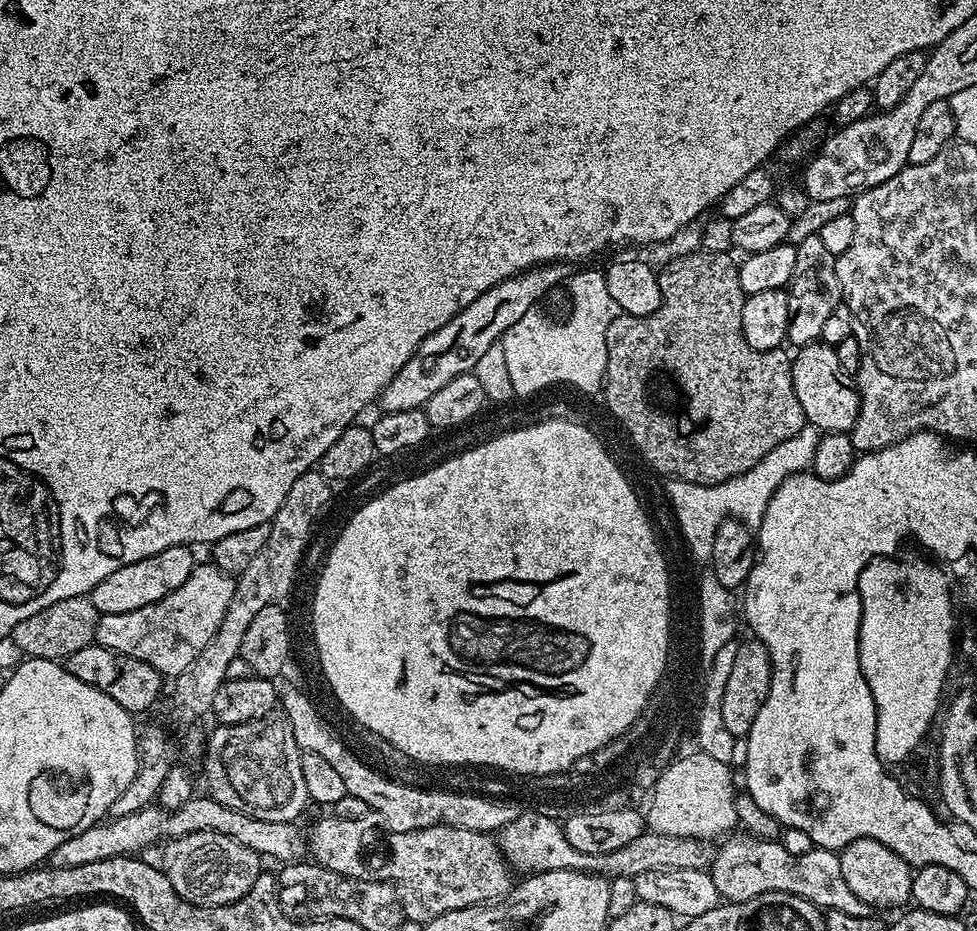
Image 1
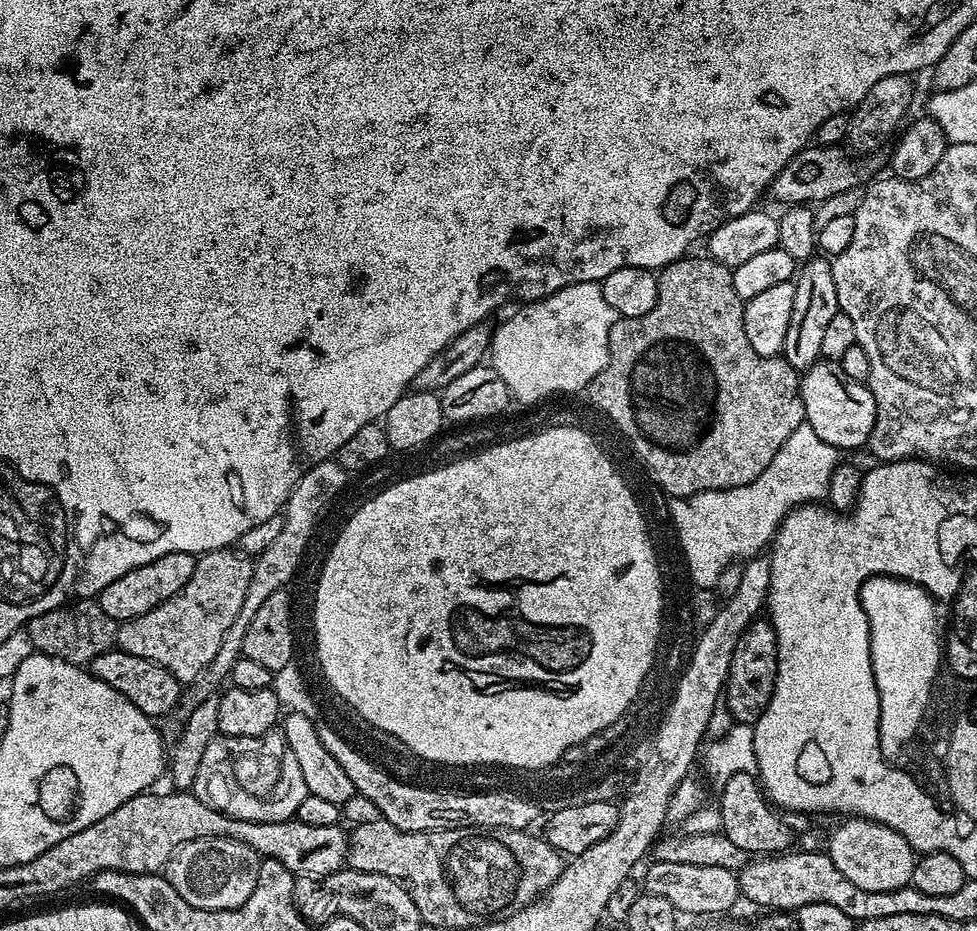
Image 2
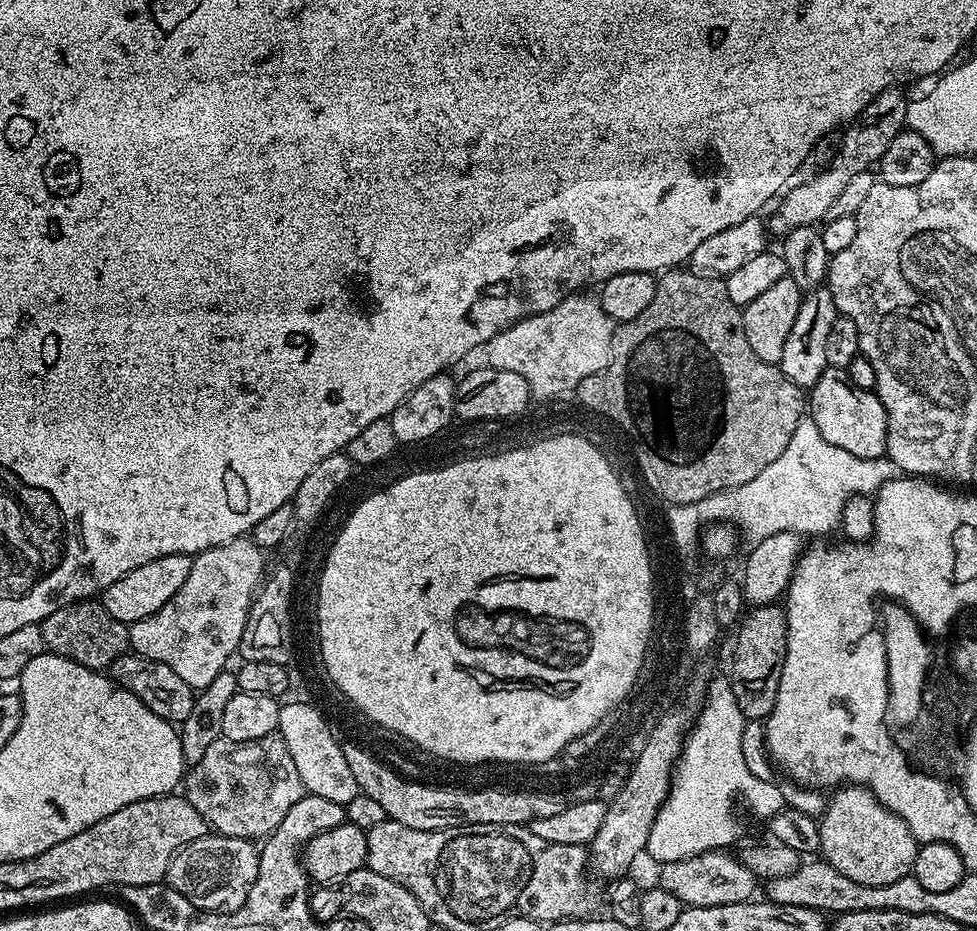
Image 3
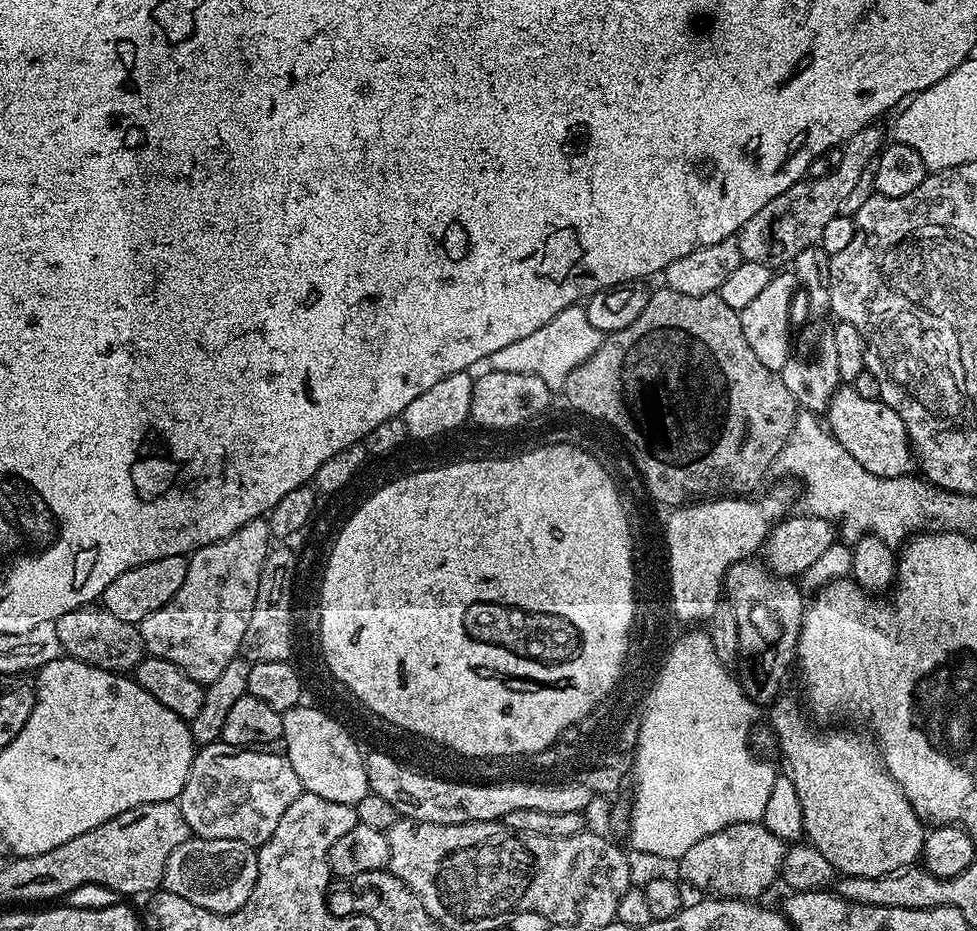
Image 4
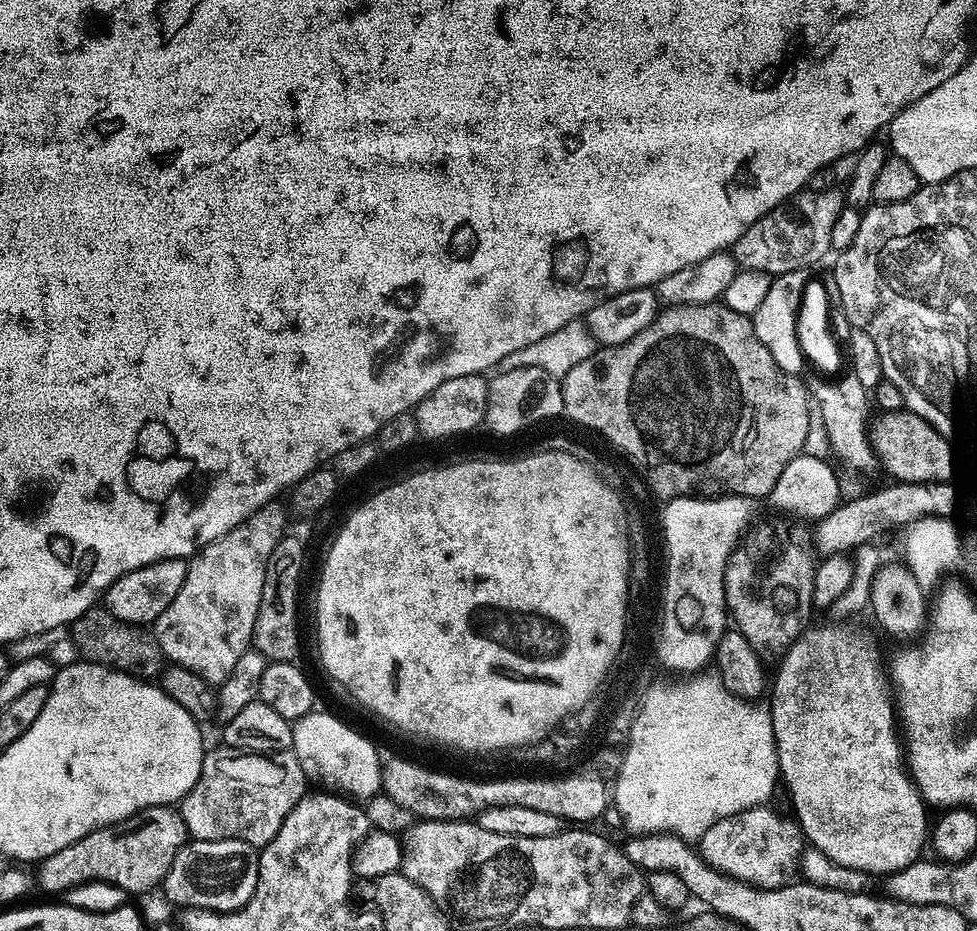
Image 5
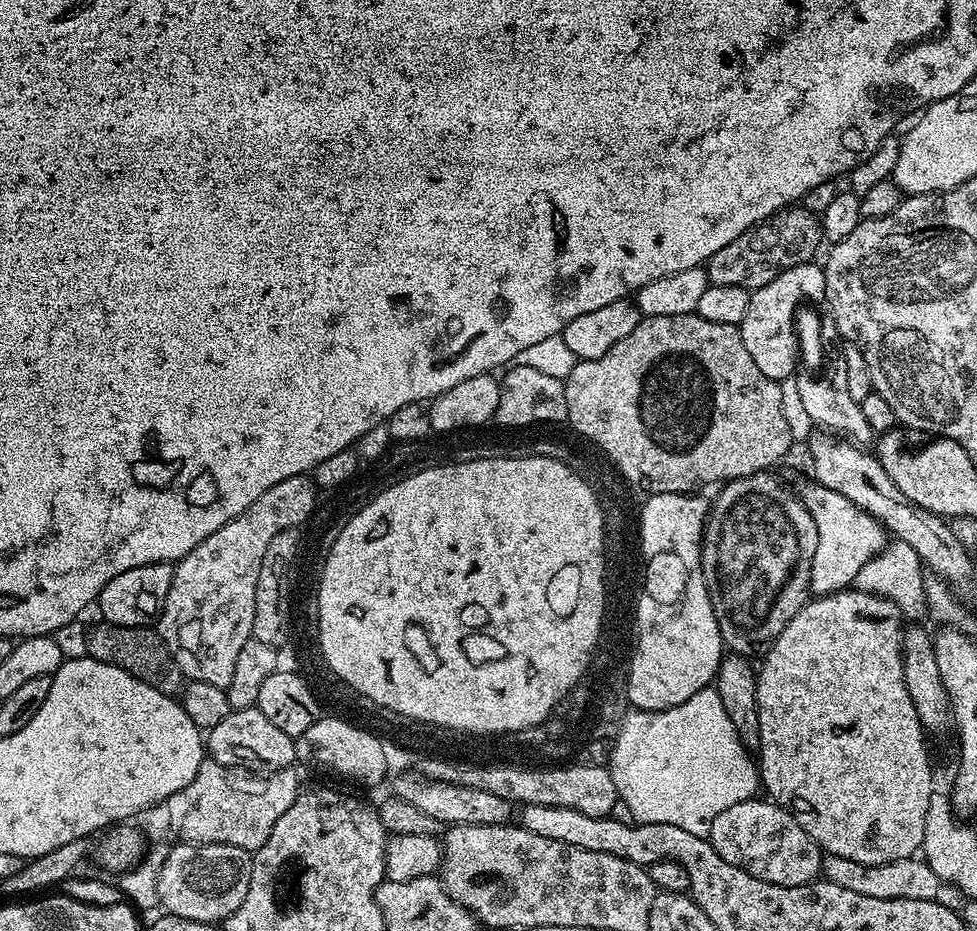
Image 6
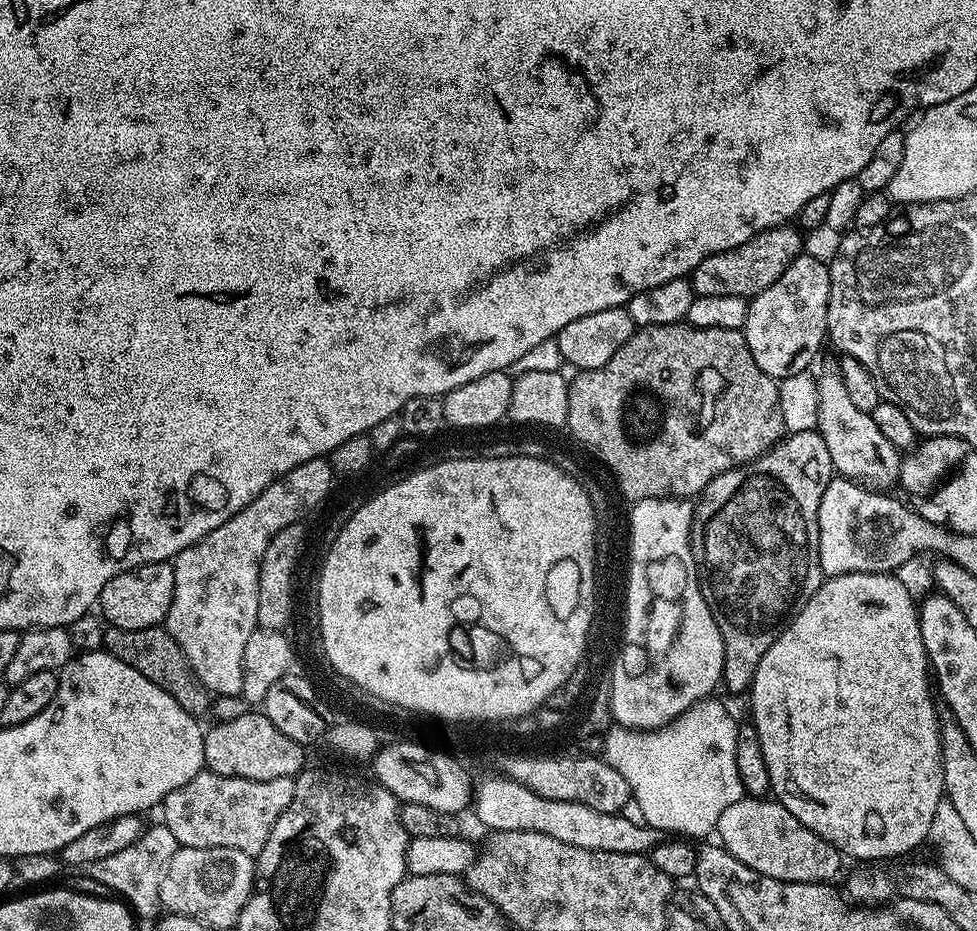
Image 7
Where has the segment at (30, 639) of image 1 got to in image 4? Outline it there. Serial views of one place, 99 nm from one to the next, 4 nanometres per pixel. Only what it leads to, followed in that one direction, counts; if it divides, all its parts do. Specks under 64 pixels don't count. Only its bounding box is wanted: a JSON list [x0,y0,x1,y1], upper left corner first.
[54,606,146,673]

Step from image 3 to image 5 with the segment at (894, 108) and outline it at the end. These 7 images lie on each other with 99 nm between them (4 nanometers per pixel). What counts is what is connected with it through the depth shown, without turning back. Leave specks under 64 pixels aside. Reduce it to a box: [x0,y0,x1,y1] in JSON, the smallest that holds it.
[730,187,846,278]

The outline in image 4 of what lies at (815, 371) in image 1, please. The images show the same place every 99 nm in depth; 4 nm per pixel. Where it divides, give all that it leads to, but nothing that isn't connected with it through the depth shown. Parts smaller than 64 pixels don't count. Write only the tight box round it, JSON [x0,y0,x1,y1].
[826,386,914,478]

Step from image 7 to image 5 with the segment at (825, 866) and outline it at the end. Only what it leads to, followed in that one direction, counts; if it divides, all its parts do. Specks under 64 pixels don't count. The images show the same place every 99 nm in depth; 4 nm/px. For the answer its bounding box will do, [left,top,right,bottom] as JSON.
[698,806,806,888]

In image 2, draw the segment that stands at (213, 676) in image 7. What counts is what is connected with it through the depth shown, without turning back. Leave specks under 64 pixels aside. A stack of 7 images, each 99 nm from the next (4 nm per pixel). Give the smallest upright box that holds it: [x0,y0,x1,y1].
[116,548,253,682]

